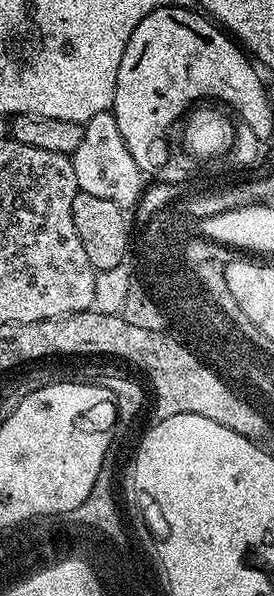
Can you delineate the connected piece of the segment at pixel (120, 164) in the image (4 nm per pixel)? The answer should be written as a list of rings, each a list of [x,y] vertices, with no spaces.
[[[111,111],[94,114],[94,118],[88,120],[84,125],[82,142],[78,150],[72,152],[71,158],[79,191],[106,198],[125,210],[136,208],[146,188],[146,176],[140,171],[138,162],[134,162],[130,150],[126,150],[126,138],[122,138],[122,130],[118,130],[118,122]]]

